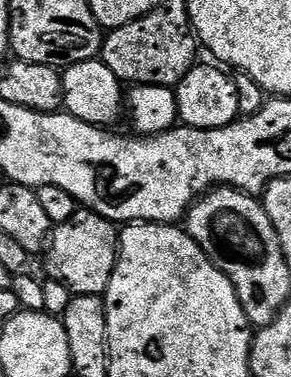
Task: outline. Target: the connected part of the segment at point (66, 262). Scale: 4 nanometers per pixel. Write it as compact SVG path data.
M91 211L77 212L65 225L55 226L46 258L56 277L76 295L103 295L108 289L118 256L118 229Z

